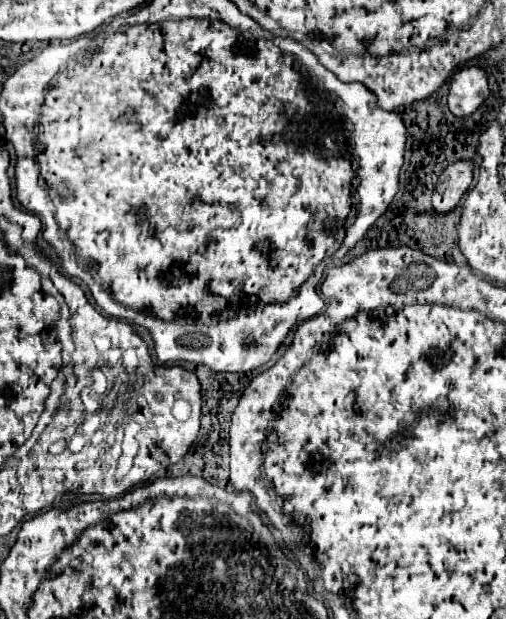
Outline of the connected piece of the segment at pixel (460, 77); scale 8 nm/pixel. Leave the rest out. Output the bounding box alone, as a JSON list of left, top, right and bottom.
[449,66,487,116]

